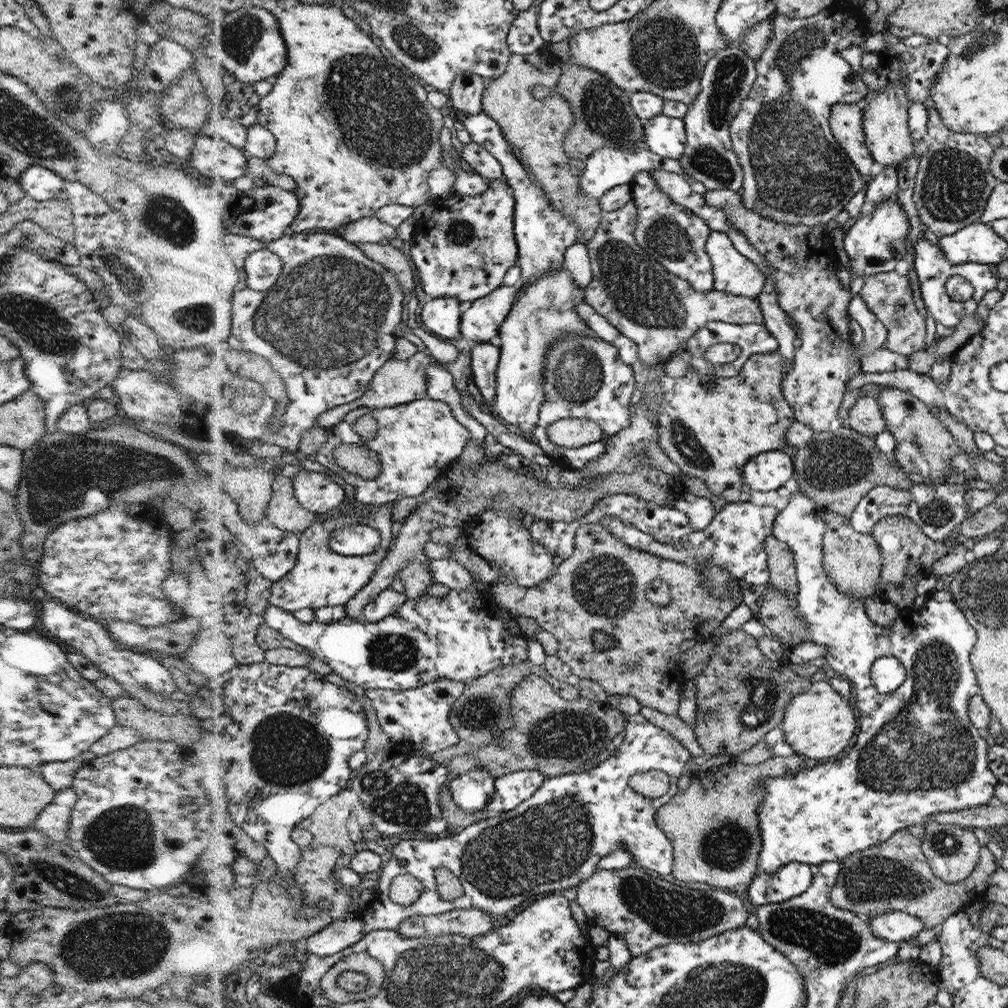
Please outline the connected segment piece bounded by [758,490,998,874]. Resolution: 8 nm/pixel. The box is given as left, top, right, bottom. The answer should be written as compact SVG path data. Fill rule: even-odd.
M798 491L796 494L791 496L790 502L784 508L782 511L780 511L775 518L775 522L773 524L773 529L771 534L774 535L774 538L776 540L782 541L784 544L788 545L788 548L790 551L792 551L794 560L795 560L795 573L797 574L797 582L798 582L798 590L796 592L796 596L793 597L793 602L795 604L795 607L799 610L800 614L802 616L805 616L805 619L807 620L807 623L809 624L809 627L811 628L811 634L809 634L809 638L807 638L806 641L812 641L821 645L824 645L827 648L827 653L825 654L824 657L828 664L832 667L832 670L834 672L838 672L842 678L846 679L848 682L854 683L854 688L856 689L857 692L857 699L858 703L856 706L858 706L858 710L860 711L860 732L857 732L858 738L857 741L855 742L854 746L848 752L848 755L834 761L827 761L826 763L822 764L815 764L810 767L805 767L802 772L798 772L796 776L794 777L776 777L776 778L768 778L766 782L764 782L764 802L762 802L762 806L758 807L758 819L760 819L760 826L759 826L759 831L760 835L762 836L763 839L763 850L759 854L759 868L760 870L758 873L773 873L778 870L778 868L783 867L785 864L788 864L789 862L796 861L796 862L801 862L801 863L806 863L809 864L810 866L813 866L815 869L819 864L822 863L827 863L827 862L837 862L841 863L845 859L847 859L848 856L851 856L852 854L859 852L859 851L864 851L867 850L868 848L875 847L876 844L879 843L884 843L886 840L891 839L891 837L894 835L896 831L906 829L907 827L913 827L917 824L928 824L928 819L934 815L934 813L940 813L940 812L955 812L958 810L964 810L966 808L978 808L978 806L988 806L992 804L990 801L990 798L993 798L995 800L995 797L992 797L992 794L994 794L994 786L996 786L996 776L994 773L991 772L991 768L988 768L988 744L986 744L986 738L982 738L982 735L980 734L980 730L976 728L972 723L971 720L969 719L968 716L968 707L969 707L969 702L970 699L973 696L976 696L980 692L980 687L978 686L978 681L972 666L972 663L970 662L970 653L971 650L973 649L973 646L975 645L975 642L977 641L977 632L976 629L967 621L967 617L964 616L964 613L962 609L959 607L959 605L956 604L956 601L953 599L953 596L951 594L951 591L934 591L930 596L927 597L927 601L925 602L925 605L922 605L919 609L910 607L910 608L904 608L904 609L899 609L899 613L897 614L897 617L895 618L895 621L887 628L885 629L884 627L881 627L880 624L875 623L871 617L868 616L868 613L866 612L865 605L862 604L858 599L855 599L854 597L851 597L848 593L845 593L844 591L840 591L840 588L838 588L830 578L828 578L828 574L825 571L825 568L823 567L822 561L823 561L823 536L824 533L828 530L827 528L827 523L826 523L826 517L825 513L820 510L818 505L813 501L808 495L805 495L802 491ZM883 656L893 656L896 657L900 662L904 665L904 668L906 669L906 678L904 679L904 682L894 692L891 692L890 694L880 694L877 691L877 688L875 687L875 684L873 683L872 677L871 677L871 668L872 665L874 664L874 661L877 658L883 657Z

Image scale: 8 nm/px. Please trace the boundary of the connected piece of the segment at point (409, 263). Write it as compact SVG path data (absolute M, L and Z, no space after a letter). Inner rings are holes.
M360 243L359 247L372 257L372 260L379 261L397 272L400 282L404 287L404 294L417 295L422 291L421 287L416 290L416 272L414 272L415 262L411 259L410 249L403 251L401 245L382 245L381 243Z

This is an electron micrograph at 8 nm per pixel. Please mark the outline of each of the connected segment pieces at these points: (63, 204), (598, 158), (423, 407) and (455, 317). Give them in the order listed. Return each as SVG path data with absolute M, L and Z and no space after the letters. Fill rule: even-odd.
M25 195L16 204L9 204L7 211L10 216L3 214L2 217L9 219L14 225L24 220L36 222L57 238L73 243L75 226L71 208L72 204L69 200L52 198L40 201Z
M600 148L593 152L585 161L585 169L580 175L580 188L584 196L588 198L600 199L605 192L621 184L630 184L639 172L644 170L667 170L687 176L684 169L680 166L679 160L664 158L648 148Z
M423 398L406 404L388 408L374 409L363 406L351 412L344 422L331 429L329 442L324 444L318 460L328 464L332 472L341 475L348 484L356 488L356 500L364 505L383 505L397 503L399 500L422 496L432 483L449 472L460 458L462 450L467 445L470 434L465 426L460 424L454 408L442 400ZM371 414L378 420L379 431L377 437L367 444L374 452L379 452L383 466L383 474L375 479L367 479L356 473L351 473L337 463L335 450L344 443L364 444L364 440L354 432L354 424L358 417Z
M444 297L427 299L423 310L423 321L431 333L454 342L462 332L460 298Z

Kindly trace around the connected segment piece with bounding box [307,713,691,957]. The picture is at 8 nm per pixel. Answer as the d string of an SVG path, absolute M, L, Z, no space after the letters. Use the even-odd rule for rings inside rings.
M640 713L628 717L626 739L620 745L618 752L606 758L606 761L590 769L589 772L569 773L564 776L547 777L543 787L531 799L522 803L512 811L500 815L493 815L472 826L459 829L451 835L445 835L438 840L406 840L392 848L393 857L385 863L377 893L371 900L370 912L364 918L347 918L337 921L324 931L312 936L308 940L308 951L329 957L346 950L364 940L374 931L399 931L401 924L409 917L416 915L442 915L457 909L480 909L488 915L504 916L510 910L518 908L528 898L548 892L578 886L586 879L590 879L598 870L599 861L604 856L618 851L620 847L632 853L634 862L643 866L645 870L656 875L667 875L674 870L675 850L670 838L663 832L656 822L655 816L659 809L665 806L667 799L672 799L679 791L679 777L684 773L684 765L691 757L679 740L673 734L658 728L651 721L645 720ZM660 770L670 776L670 791L666 798L652 799L636 792L631 788L631 776L647 771ZM445 866L456 873L462 881L464 896L454 902L448 902L440 896L440 887L436 870ZM404 873L412 873L423 880L426 885L422 898L412 906L404 907L396 904L391 897L391 889L395 878Z

